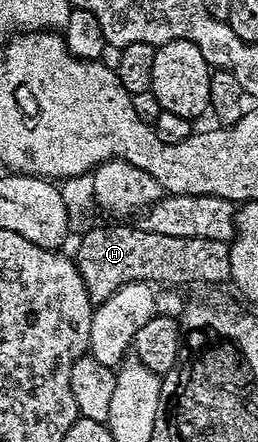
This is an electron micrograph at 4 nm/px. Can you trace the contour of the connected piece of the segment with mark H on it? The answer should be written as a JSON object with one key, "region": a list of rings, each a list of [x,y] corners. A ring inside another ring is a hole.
{"region":[[[139,226],[96,227],[84,235],[80,248],[74,254],[76,267],[86,281],[86,293],[93,305],[106,301],[127,283],[169,283],[180,287],[183,283],[225,283],[232,278],[230,273],[230,246],[222,241],[210,241],[206,237],[166,237],[166,233],[141,231]]]}

